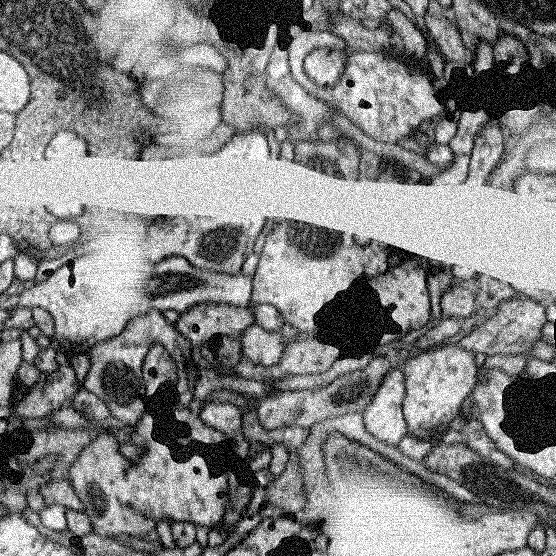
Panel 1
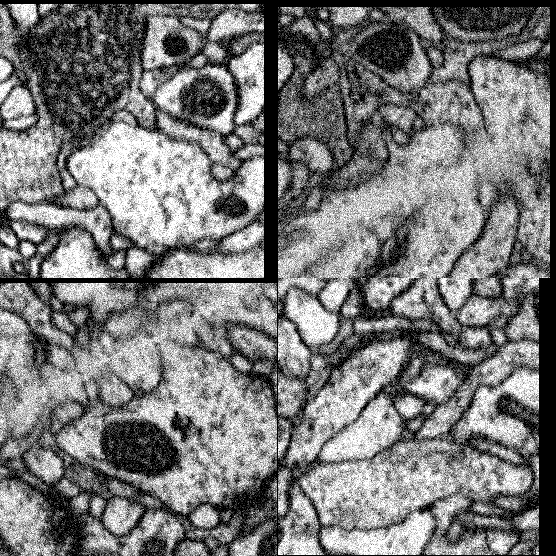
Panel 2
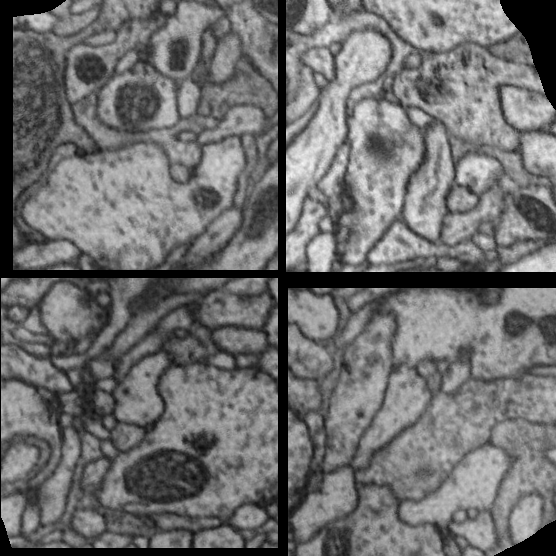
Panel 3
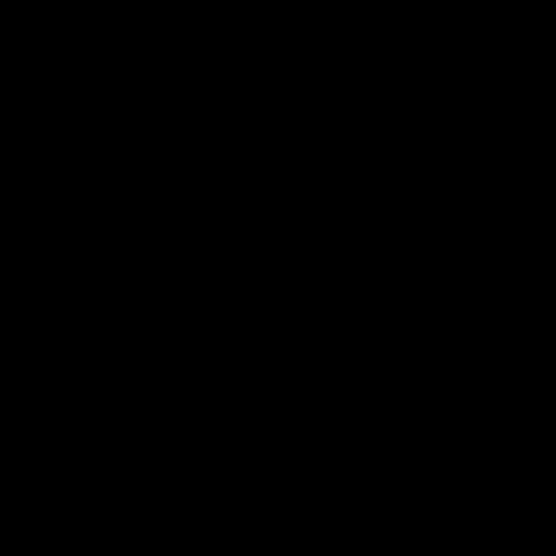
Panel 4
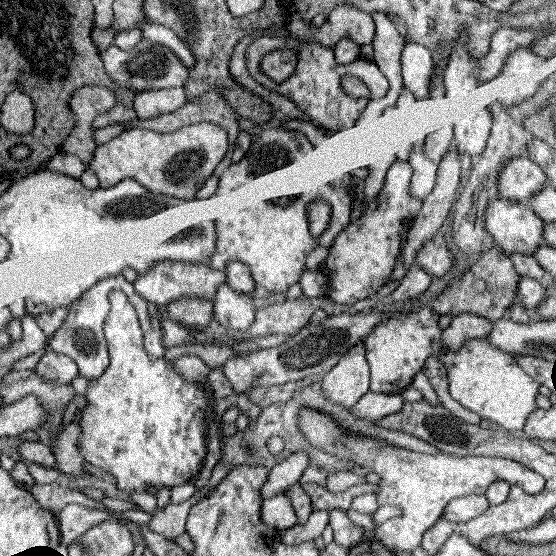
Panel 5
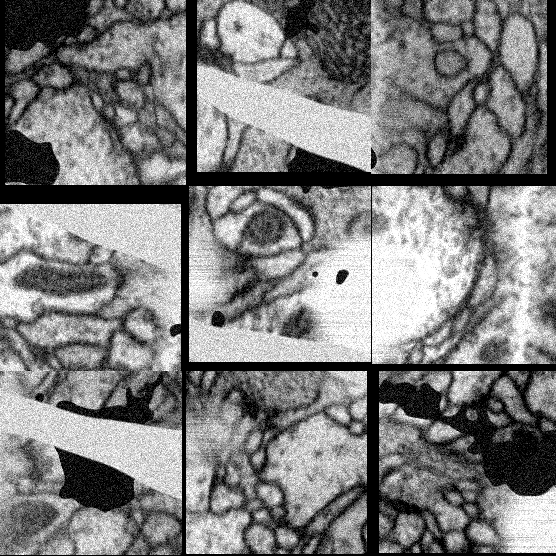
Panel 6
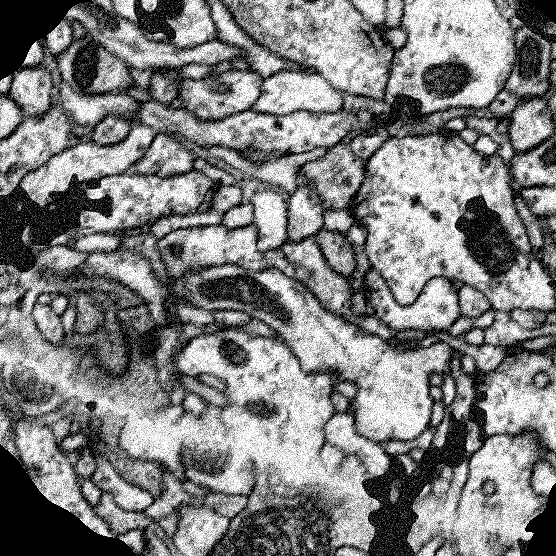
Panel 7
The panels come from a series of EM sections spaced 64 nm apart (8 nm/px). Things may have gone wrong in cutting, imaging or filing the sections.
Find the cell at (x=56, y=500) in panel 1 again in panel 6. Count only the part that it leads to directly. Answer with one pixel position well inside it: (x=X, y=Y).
(x=131, y=93)

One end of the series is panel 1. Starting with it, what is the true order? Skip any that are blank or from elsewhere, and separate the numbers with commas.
1, 5, 6, 7, 2, 3

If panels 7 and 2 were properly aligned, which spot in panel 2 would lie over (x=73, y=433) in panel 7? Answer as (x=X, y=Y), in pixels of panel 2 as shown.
(x=322, y=32)

